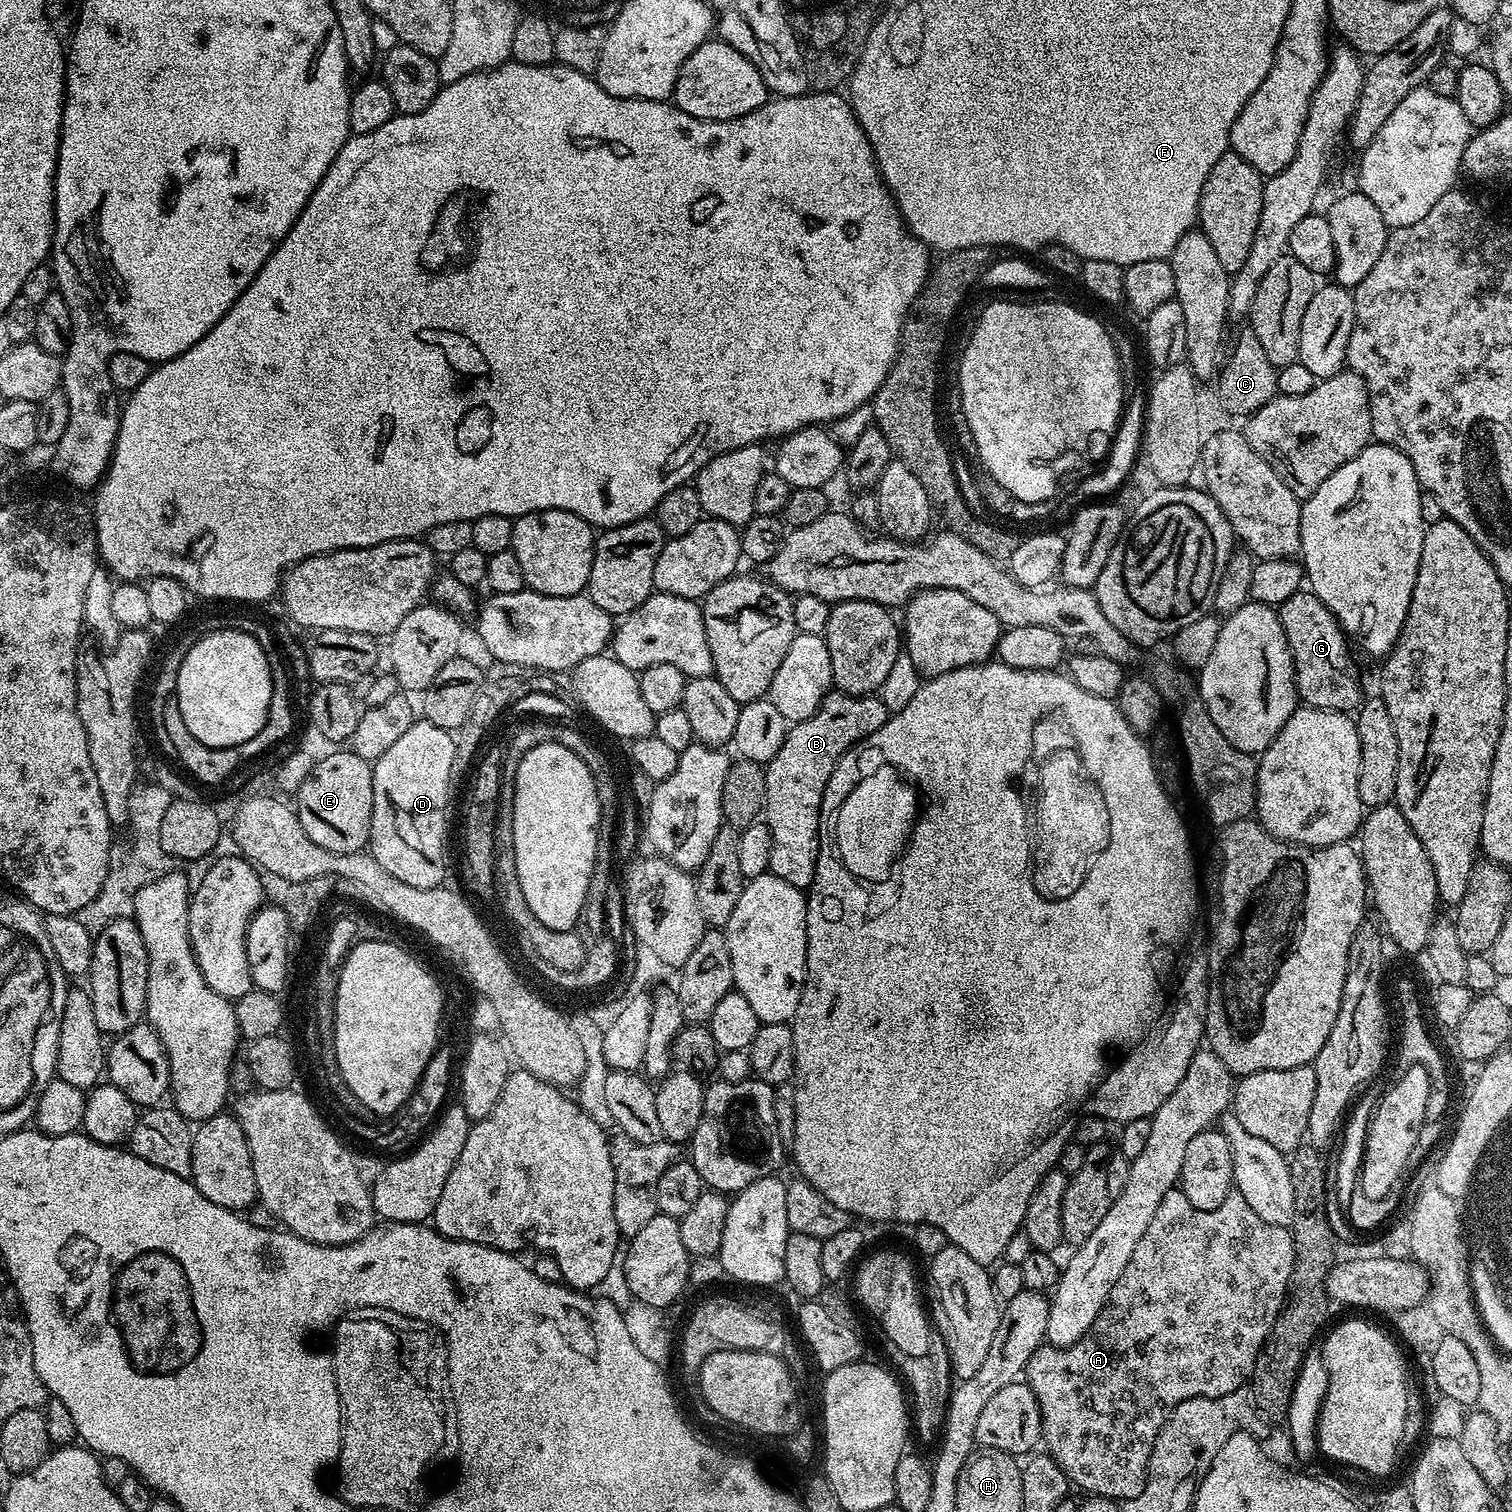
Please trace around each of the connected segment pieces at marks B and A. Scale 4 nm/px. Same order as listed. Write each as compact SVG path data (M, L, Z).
M835 690L821 701L814 714L802 722L789 727L786 738L774 754L774 758L768 761L764 768L766 778L766 794L764 795L763 823L770 830L772 845L770 846L770 862L768 871L773 876L782 878L782 882L790 882L790 886L801 890L811 888L816 873L816 859L820 849L820 807L826 790L826 782L834 770L834 766L844 757L845 752L874 734L889 718L889 710L879 695L851 696L845 692Z
M1173 1190L1164 1195L1162 1202L1158 1202L1158 1211L1154 1214L1154 1219L1150 1221L1150 1226L1146 1226L1146 1234L1142 1234L1142 1238L1138 1238L1138 1246L1134 1246L1134 1254L1130 1254L1130 1262L1126 1262L1126 1270L1122 1270L1122 1275L1118 1277L1118 1282L1114 1282L1114 1290L1110 1290L1108 1301L1102 1306L1098 1318L1094 1322L1094 1326L1090 1326L1090 1330L1086 1335L1068 1348L1058 1348L1055 1344L1049 1344L1047 1342L1042 1343L1040 1348L1034 1350L1033 1356L1030 1357L1028 1362L1026 1383L1040 1407L1043 1447L1046 1449L1047 1454L1056 1460L1061 1470L1064 1471L1069 1481L1071 1481L1075 1487L1077 1484L1077 1486L1084 1491L1084 1494L1088 1496L1105 1496L1107 1500L1117 1502L1123 1502L1130 1498L1138 1498L1138 1494L1142 1494L1142 1490L1146 1486L1146 1478L1148 1477L1148 1463L1150 1462L1152 1447L1156 1441L1157 1434L1160 1433L1160 1427L1167 1422L1168 1416L1172 1411L1175 1410L1183 1400L1189 1400L1190 1398L1198 1398L1199 1396L1222 1398L1224 1395L1238 1390L1244 1382L1251 1378L1251 1372L1255 1370L1255 1359L1258 1356L1259 1350L1262 1348L1264 1333L1269 1330L1268 1325L1279 1318L1279 1314L1284 1308L1285 1300L1281 1297L1281 1292L1284 1292L1285 1276L1288 1276L1291 1261L1292 1250L1288 1236L1284 1235L1284 1232L1279 1229L1279 1226L1270 1226L1270 1222L1262 1222L1262 1218L1258 1218L1258 1214L1254 1214L1254 1210L1250 1210L1250 1205L1246 1203L1246 1197L1243 1196L1241 1192L1233 1190L1226 1198L1226 1202L1222 1202L1222 1206L1218 1206L1218 1210L1194 1210L1194 1206L1190 1206L1190 1202L1186 1202L1186 1194L1179 1190Z

